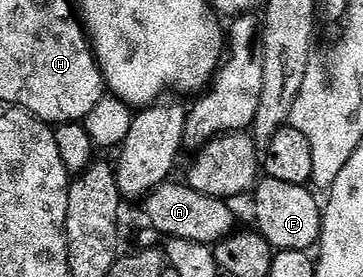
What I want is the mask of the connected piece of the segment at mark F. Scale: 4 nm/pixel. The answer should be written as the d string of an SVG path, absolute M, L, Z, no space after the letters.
M267 176L259 180L252 193L254 221L258 224L255 226L275 251L310 251L321 242L324 209L314 196L315 190L304 185L283 183Z

